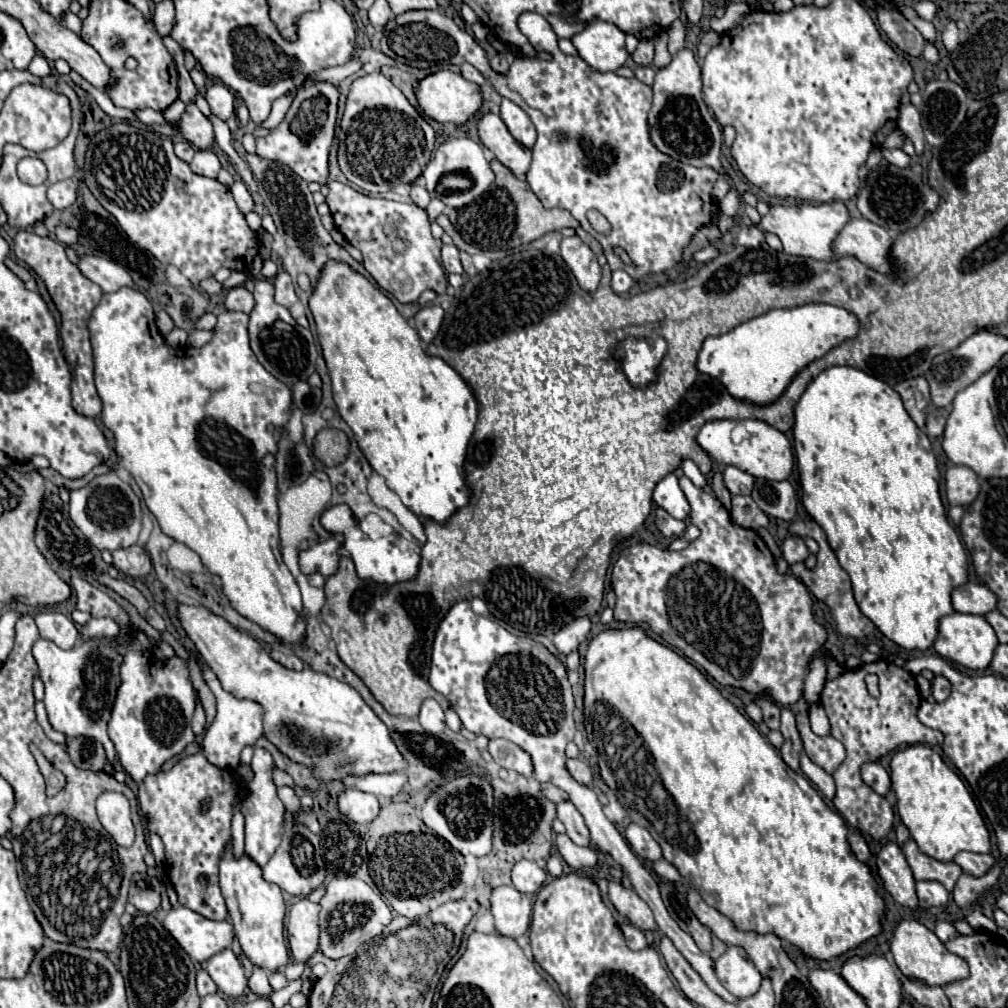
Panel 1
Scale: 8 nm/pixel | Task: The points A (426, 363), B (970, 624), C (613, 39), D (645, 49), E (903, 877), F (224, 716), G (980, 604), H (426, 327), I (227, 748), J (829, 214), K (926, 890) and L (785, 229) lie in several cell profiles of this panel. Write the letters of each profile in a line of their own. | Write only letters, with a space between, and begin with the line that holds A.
A
B
C
D
E
F I
G
H
J L
K

